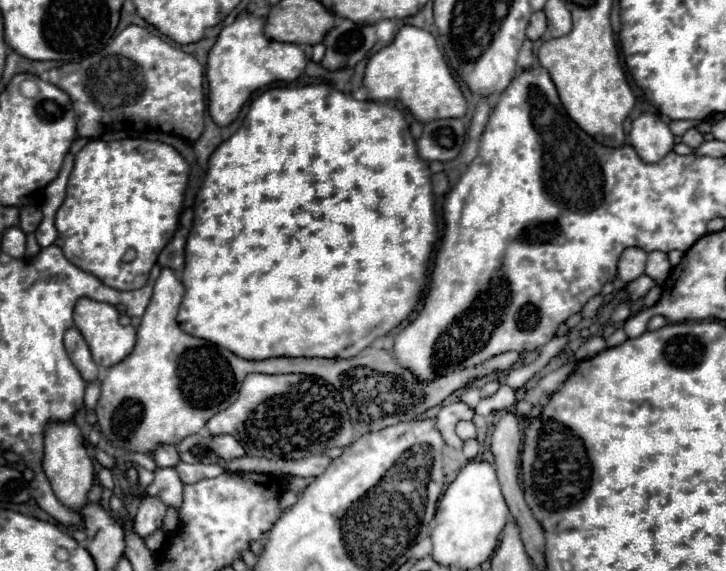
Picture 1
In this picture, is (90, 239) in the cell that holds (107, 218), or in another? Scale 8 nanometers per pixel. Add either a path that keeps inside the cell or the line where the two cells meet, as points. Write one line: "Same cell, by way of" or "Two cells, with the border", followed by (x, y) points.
Same cell, by way of (101, 230)

